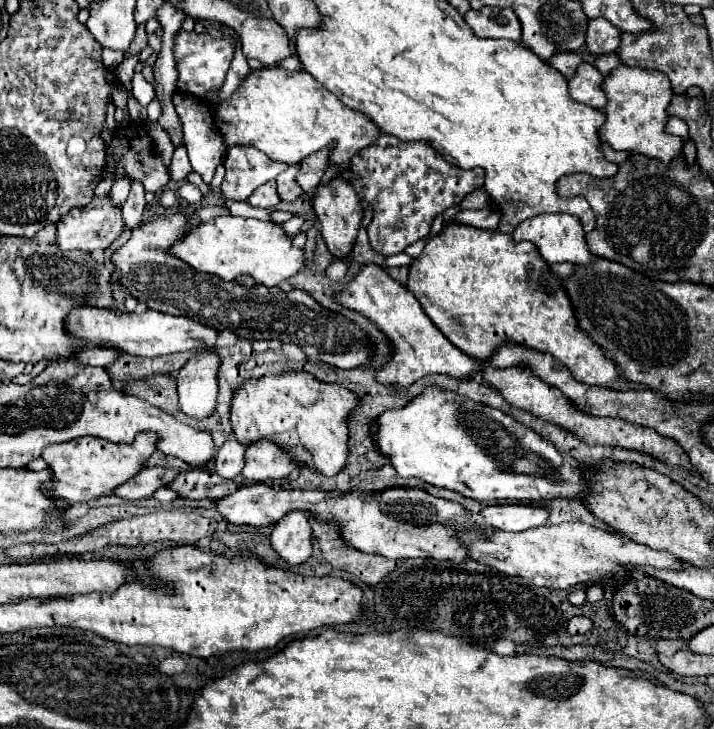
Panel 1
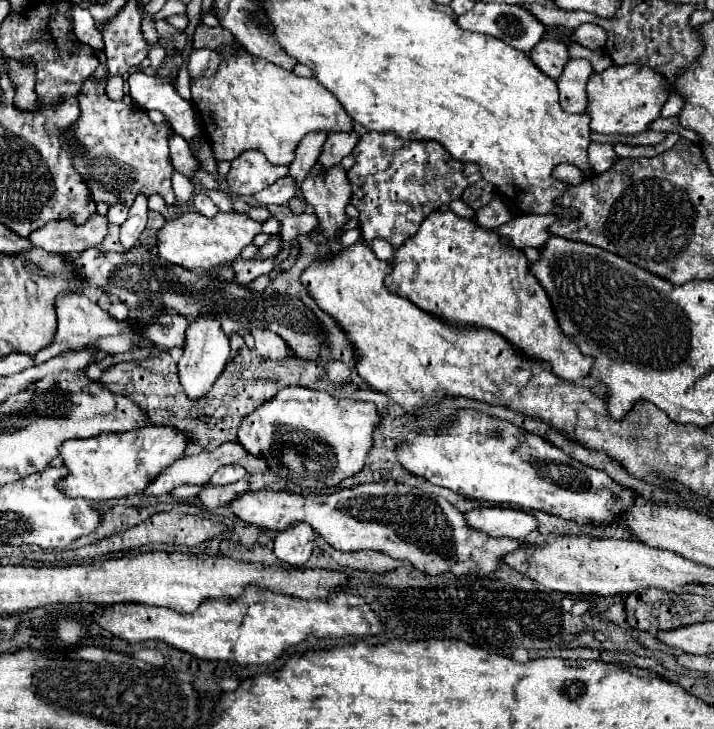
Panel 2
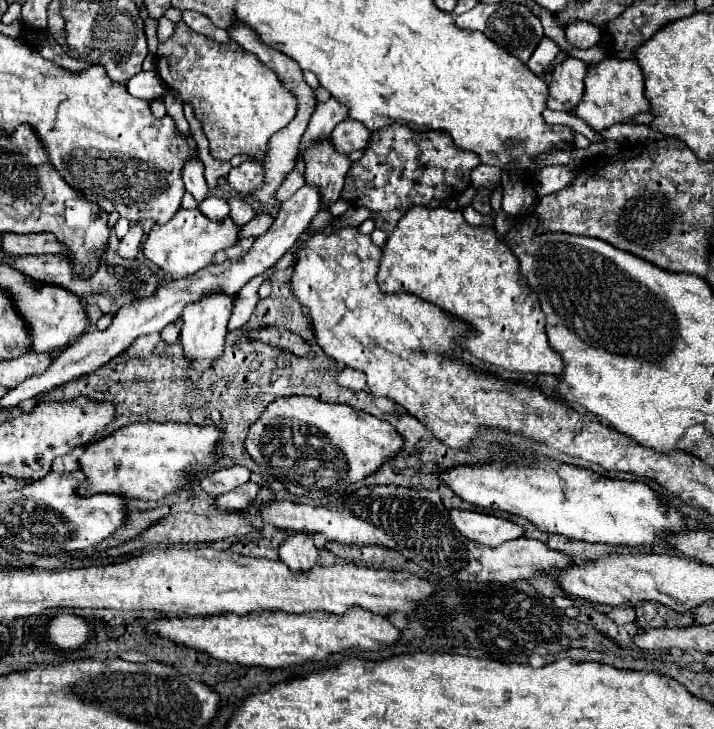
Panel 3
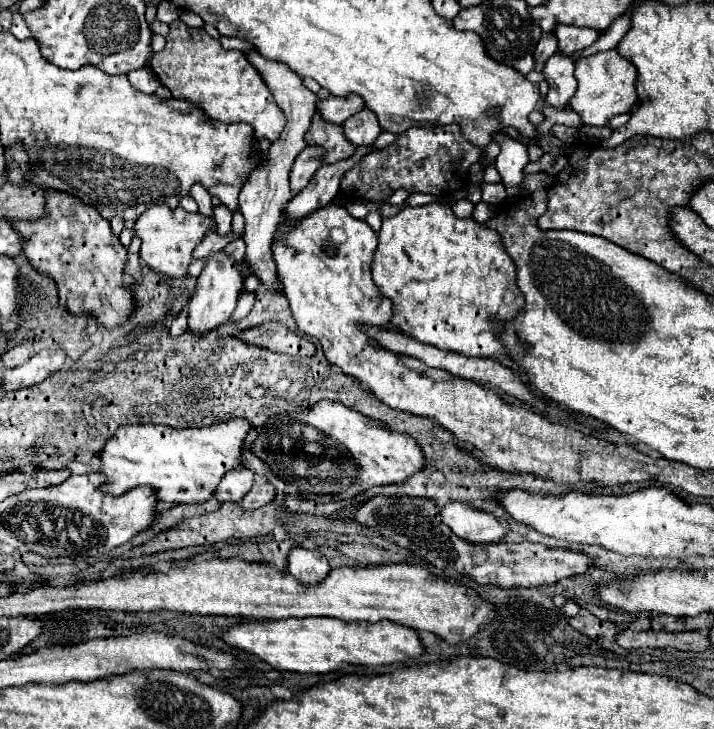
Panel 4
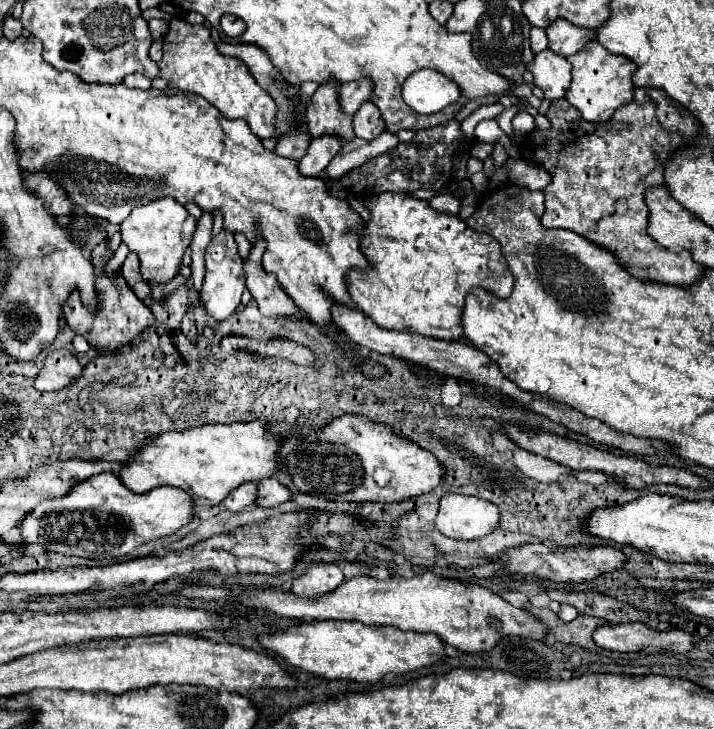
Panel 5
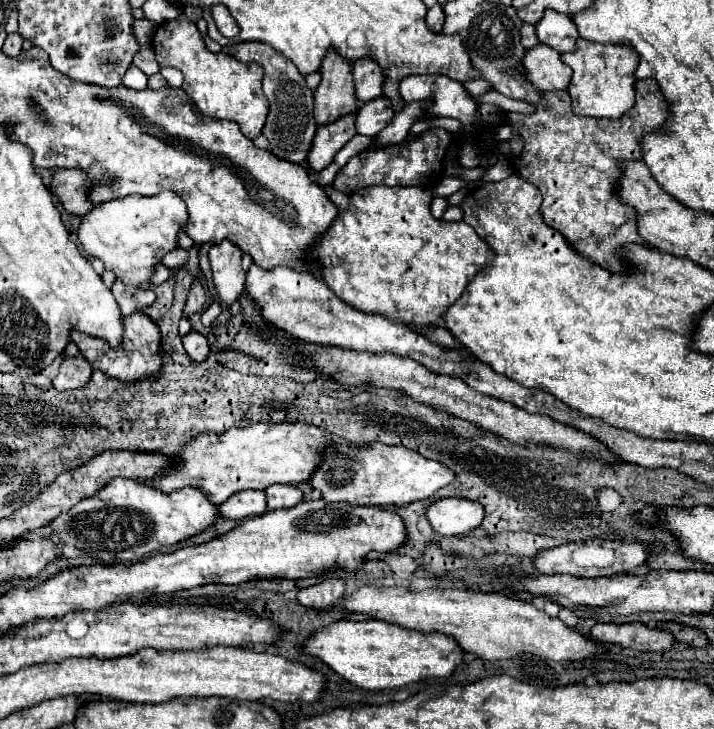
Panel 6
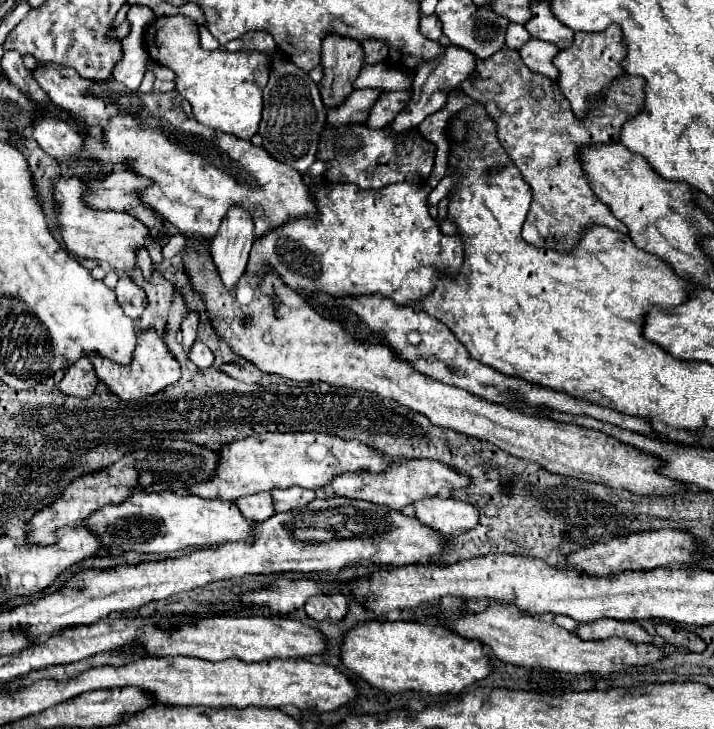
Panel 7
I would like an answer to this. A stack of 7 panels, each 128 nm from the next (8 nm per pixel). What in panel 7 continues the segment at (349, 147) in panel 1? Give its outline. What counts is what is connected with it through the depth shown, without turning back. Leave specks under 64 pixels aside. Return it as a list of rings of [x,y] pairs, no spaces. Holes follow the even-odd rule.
[[[182,14],[160,18],[154,24],[154,36],[148,36],[148,44],[150,58],[176,74],[176,90],[190,102],[194,118],[200,124],[230,132],[244,140],[252,138],[260,124],[262,90],[270,74],[270,60],[266,54],[204,50],[200,46],[196,22]]]

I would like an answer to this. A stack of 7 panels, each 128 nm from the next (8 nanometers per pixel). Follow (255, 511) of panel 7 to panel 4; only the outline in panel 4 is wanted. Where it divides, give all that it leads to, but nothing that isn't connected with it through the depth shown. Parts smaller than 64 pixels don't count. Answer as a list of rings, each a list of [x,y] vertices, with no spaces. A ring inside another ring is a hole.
[[[234,468],[232,472],[228,472],[218,490],[216,490],[216,498],[220,502],[240,502],[252,488],[252,478],[254,472],[248,468]]]

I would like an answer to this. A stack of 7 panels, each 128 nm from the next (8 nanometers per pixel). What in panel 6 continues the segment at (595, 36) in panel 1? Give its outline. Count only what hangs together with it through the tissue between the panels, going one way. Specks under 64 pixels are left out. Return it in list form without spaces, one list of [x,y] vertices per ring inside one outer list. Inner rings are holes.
[[[554,10],[544,12],[538,24],[534,24],[536,36],[542,44],[552,46],[554,50],[562,52],[572,52],[576,50],[576,40],[578,40],[578,30],[576,24],[568,14],[560,14]]]

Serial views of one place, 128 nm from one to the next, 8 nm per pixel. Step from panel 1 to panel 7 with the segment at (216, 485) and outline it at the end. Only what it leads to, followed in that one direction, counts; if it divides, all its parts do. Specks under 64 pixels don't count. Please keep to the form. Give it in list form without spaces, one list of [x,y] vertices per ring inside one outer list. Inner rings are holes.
[[[288,488],[288,490],[272,492],[272,498],[274,498],[276,512],[288,512],[310,504],[316,498],[316,494],[314,490],[308,490],[308,488]]]

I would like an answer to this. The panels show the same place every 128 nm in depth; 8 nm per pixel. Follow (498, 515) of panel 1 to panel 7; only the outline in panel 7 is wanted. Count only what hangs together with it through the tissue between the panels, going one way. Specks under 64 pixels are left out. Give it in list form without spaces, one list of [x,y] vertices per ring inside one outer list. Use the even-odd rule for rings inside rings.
[[[424,498],[414,502],[416,520],[444,532],[444,536],[458,536],[478,522],[478,512],[472,504],[454,498]]]

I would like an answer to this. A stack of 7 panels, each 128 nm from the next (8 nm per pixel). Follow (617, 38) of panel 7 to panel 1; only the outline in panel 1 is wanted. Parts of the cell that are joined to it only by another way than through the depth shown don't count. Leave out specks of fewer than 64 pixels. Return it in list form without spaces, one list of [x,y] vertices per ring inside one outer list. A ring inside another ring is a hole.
[[[618,66],[614,68],[606,78],[604,78],[604,84],[600,84],[604,88],[604,94],[608,96],[608,104],[604,106],[604,116],[606,116],[606,122],[604,126],[600,128],[598,136],[600,140],[608,142],[614,150],[626,150],[626,152],[638,152],[638,154],[644,154],[644,156],[650,156],[650,158],[658,158],[662,160],[664,164],[668,164],[672,160],[672,156],[680,154],[682,152],[682,144],[684,140],[682,138],[676,138],[676,136],[668,136],[664,132],[664,126],[668,122],[668,104],[672,100],[672,88],[670,88],[670,80],[668,76],[664,76],[662,72],[656,72],[656,70],[646,70],[646,68],[632,68],[632,66]]]

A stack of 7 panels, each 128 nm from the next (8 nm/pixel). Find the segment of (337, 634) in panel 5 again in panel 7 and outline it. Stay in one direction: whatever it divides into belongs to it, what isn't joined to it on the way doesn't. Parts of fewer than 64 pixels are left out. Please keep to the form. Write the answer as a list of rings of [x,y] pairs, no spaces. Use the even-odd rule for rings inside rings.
[[[370,620],[354,626],[342,648],[342,662],[368,684],[392,694],[406,690],[432,696],[458,694],[470,684],[484,680],[494,670],[494,664],[490,656],[484,654],[480,640],[468,640],[444,626],[416,620]]]

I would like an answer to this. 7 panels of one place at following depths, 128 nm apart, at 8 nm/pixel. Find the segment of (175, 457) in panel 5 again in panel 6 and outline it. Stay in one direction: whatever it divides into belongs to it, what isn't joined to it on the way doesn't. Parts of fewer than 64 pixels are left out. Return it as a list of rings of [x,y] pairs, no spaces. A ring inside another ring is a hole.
[[[254,424],[250,428],[230,428],[220,436],[204,434],[186,444],[176,454],[176,460],[182,464],[176,464],[168,476],[158,476],[156,480],[152,480],[152,486],[162,492],[174,492],[186,486],[200,488],[204,490],[210,502],[222,504],[232,494],[238,494],[242,490],[266,490],[272,484],[308,482],[312,478],[312,472],[316,472],[316,468],[322,462],[322,452],[334,444],[336,442],[322,428],[308,424]]]

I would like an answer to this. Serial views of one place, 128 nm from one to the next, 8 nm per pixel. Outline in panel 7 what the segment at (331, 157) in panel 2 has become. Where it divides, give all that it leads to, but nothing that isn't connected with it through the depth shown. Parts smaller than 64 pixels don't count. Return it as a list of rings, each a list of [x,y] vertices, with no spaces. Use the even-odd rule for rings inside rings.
[[[382,92],[376,104],[372,106],[372,112],[366,120],[370,128],[384,128],[392,124],[392,120],[398,116],[398,112],[410,102],[410,92]]]

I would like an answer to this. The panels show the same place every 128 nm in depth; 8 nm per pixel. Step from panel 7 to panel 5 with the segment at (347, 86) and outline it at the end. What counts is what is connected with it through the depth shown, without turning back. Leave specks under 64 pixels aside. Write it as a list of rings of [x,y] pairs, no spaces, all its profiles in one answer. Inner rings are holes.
[[[320,84],[306,104],[306,126],[312,136],[336,134],[352,140],[352,116],[344,116],[338,104],[338,84]]]

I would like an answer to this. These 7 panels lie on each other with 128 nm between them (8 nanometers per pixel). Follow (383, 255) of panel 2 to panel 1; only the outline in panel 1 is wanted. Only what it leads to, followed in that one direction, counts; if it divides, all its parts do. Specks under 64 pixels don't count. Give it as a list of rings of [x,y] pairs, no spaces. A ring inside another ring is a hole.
[[[400,252],[400,254],[394,254],[394,256],[386,256],[384,266],[388,266],[388,268],[392,268],[392,266],[408,266],[410,262],[412,262],[412,258],[408,254]]]

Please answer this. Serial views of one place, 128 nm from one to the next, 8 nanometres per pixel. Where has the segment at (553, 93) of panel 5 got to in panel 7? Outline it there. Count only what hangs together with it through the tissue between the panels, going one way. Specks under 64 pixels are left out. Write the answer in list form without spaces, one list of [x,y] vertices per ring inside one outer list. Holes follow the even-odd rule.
[[[530,38],[528,44],[524,44],[518,52],[520,52],[522,62],[532,72],[544,74],[544,76],[548,76],[552,80],[558,78],[558,70],[552,64],[552,58],[558,54],[558,48],[554,44],[548,44],[548,42],[540,42],[536,38]]]

